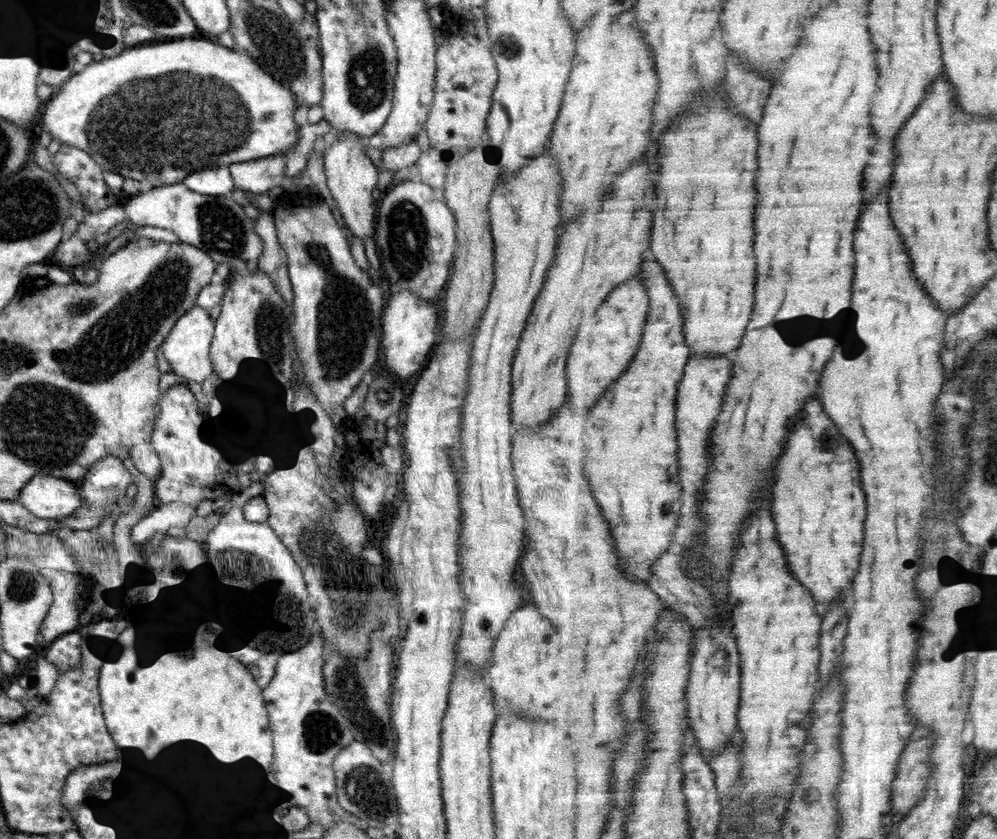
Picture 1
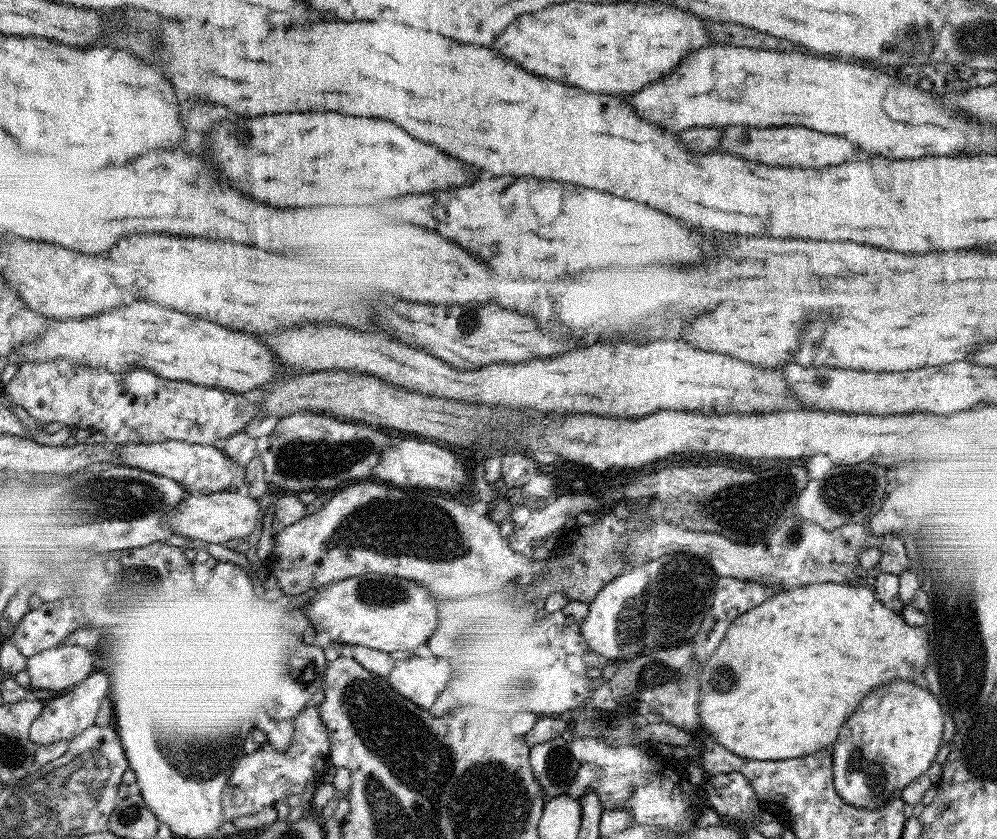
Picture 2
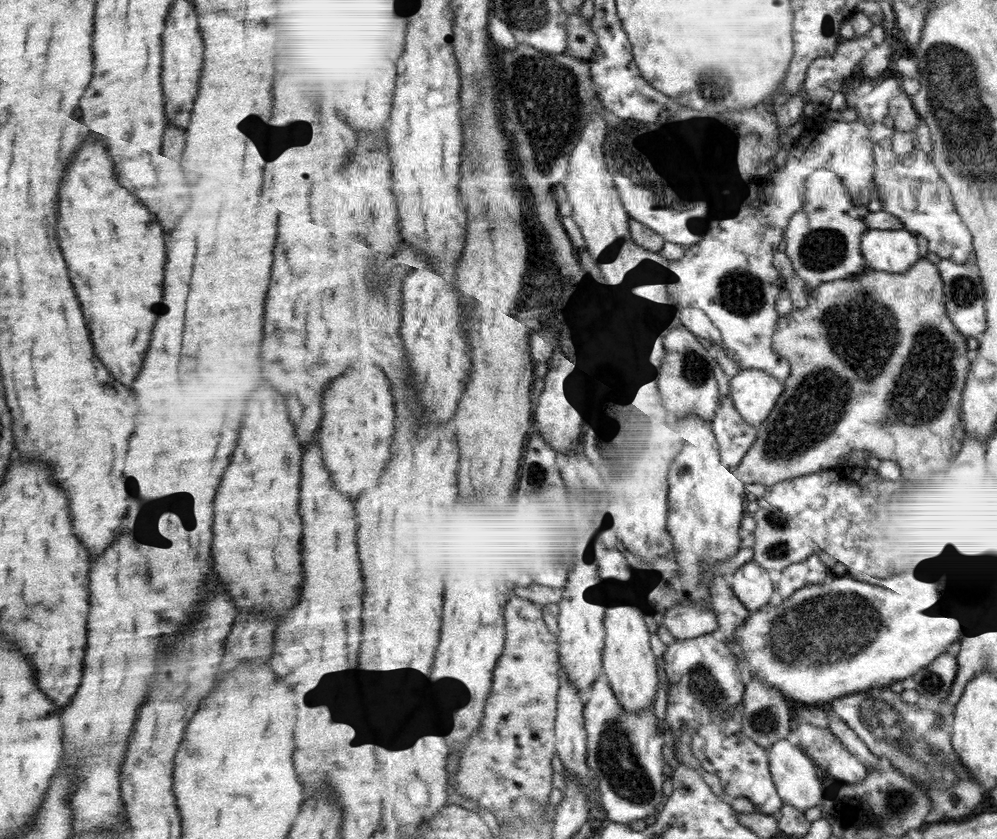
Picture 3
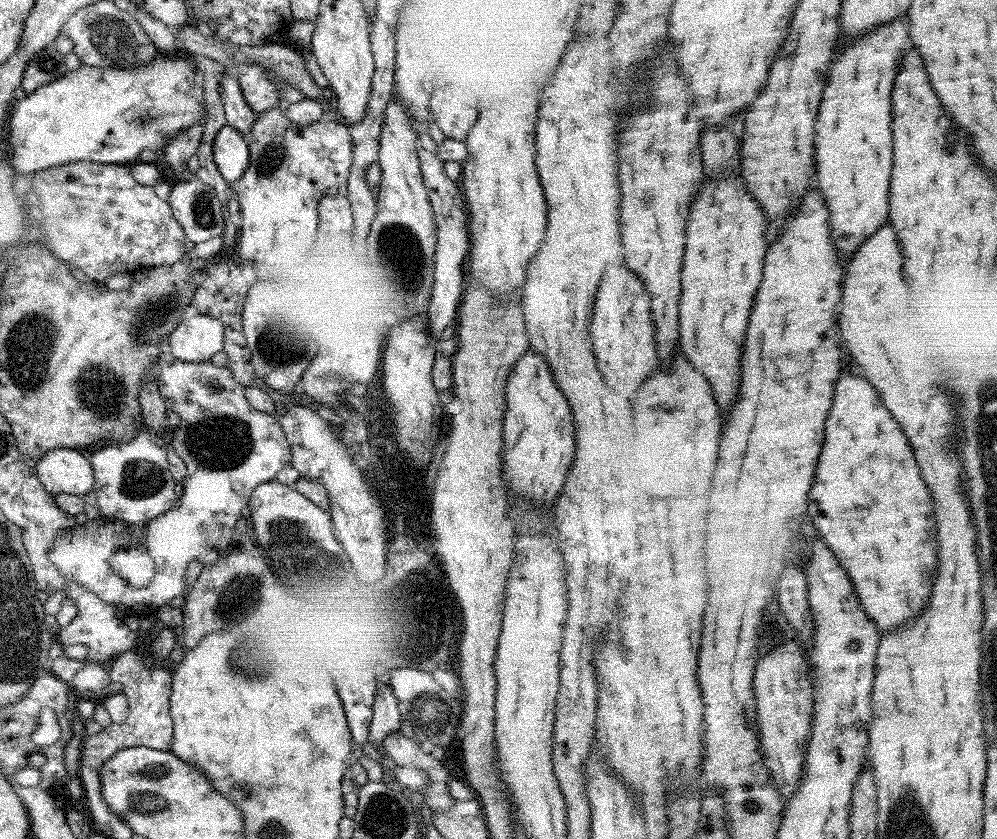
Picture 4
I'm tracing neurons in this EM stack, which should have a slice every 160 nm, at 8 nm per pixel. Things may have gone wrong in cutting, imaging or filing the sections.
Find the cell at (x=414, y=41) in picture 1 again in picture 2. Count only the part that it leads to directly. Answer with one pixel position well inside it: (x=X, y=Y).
(x=203, y=469)

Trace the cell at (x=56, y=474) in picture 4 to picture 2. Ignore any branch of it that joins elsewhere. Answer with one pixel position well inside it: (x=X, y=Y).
(x=559, y=826)

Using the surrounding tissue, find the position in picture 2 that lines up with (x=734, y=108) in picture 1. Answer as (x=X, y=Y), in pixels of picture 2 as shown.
(x=167, y=134)

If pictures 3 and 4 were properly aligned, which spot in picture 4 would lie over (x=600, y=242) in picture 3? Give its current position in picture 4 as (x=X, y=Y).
(x=365, y=485)

